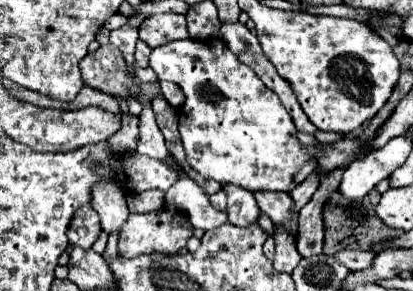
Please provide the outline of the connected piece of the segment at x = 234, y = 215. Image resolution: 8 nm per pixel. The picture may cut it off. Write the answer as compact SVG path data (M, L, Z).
M224 184L224 192L228 196L228 222L230 224L248 226L258 220L260 208L254 200L254 194L234 184Z

